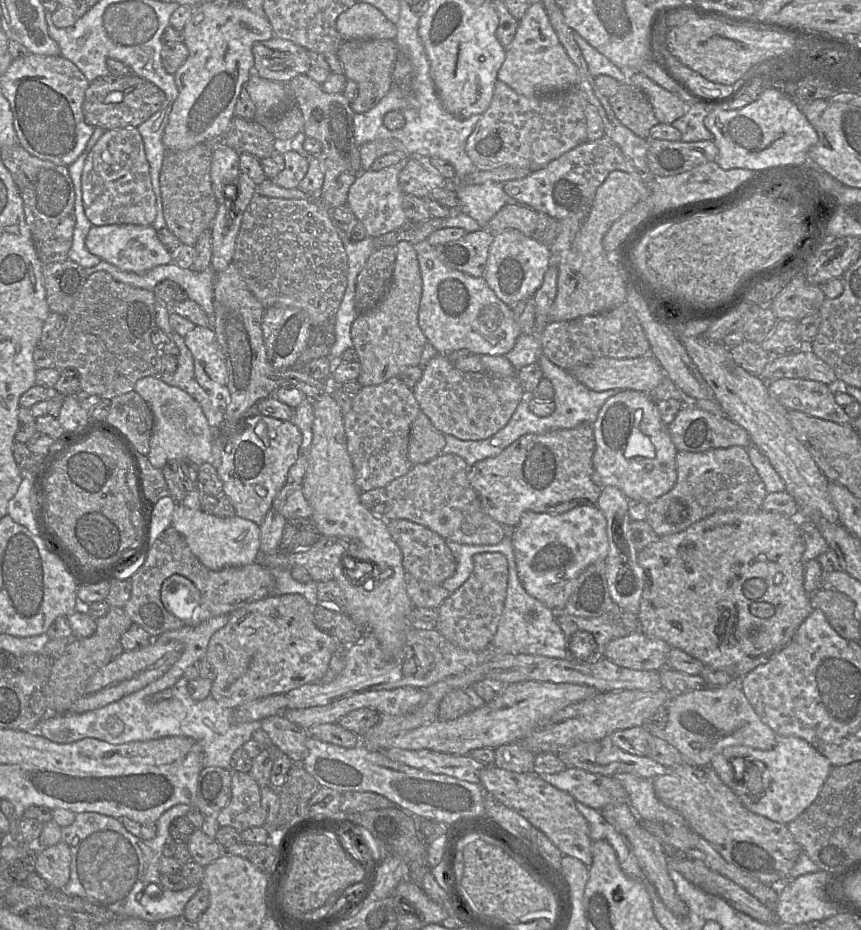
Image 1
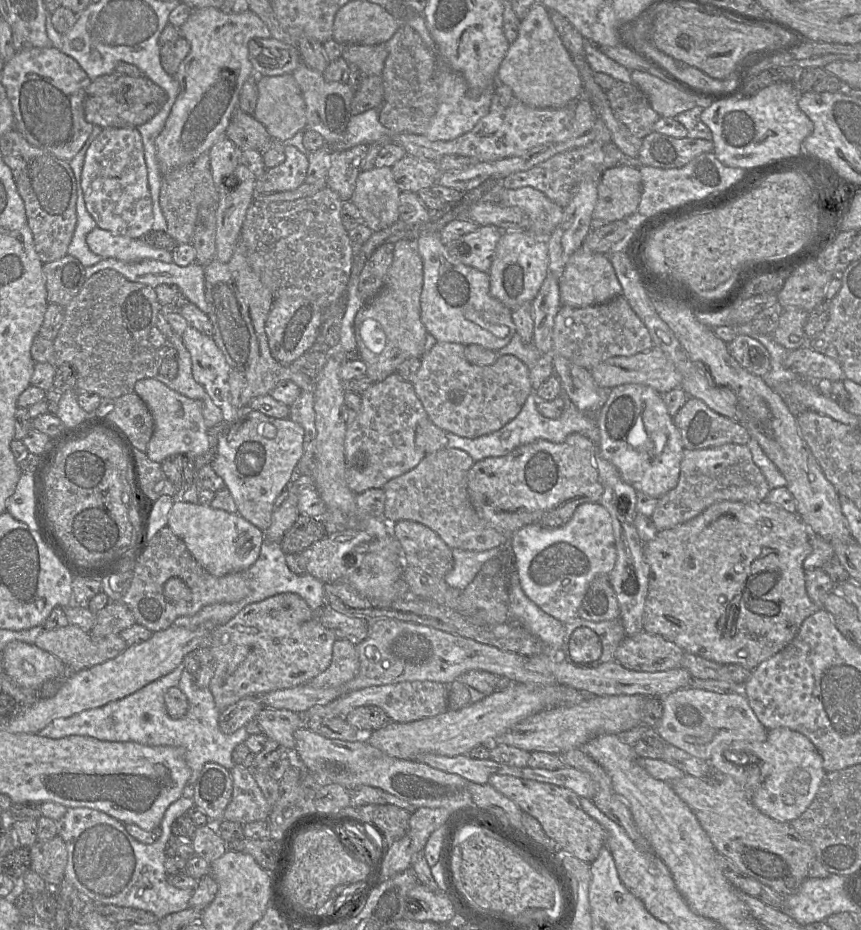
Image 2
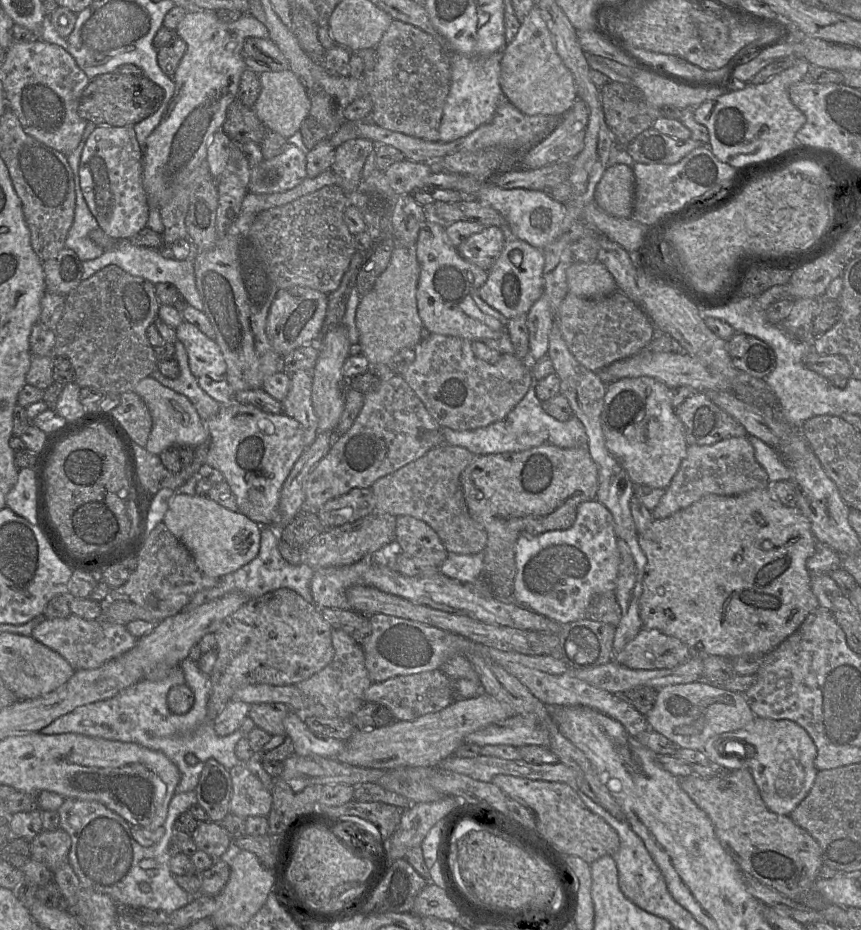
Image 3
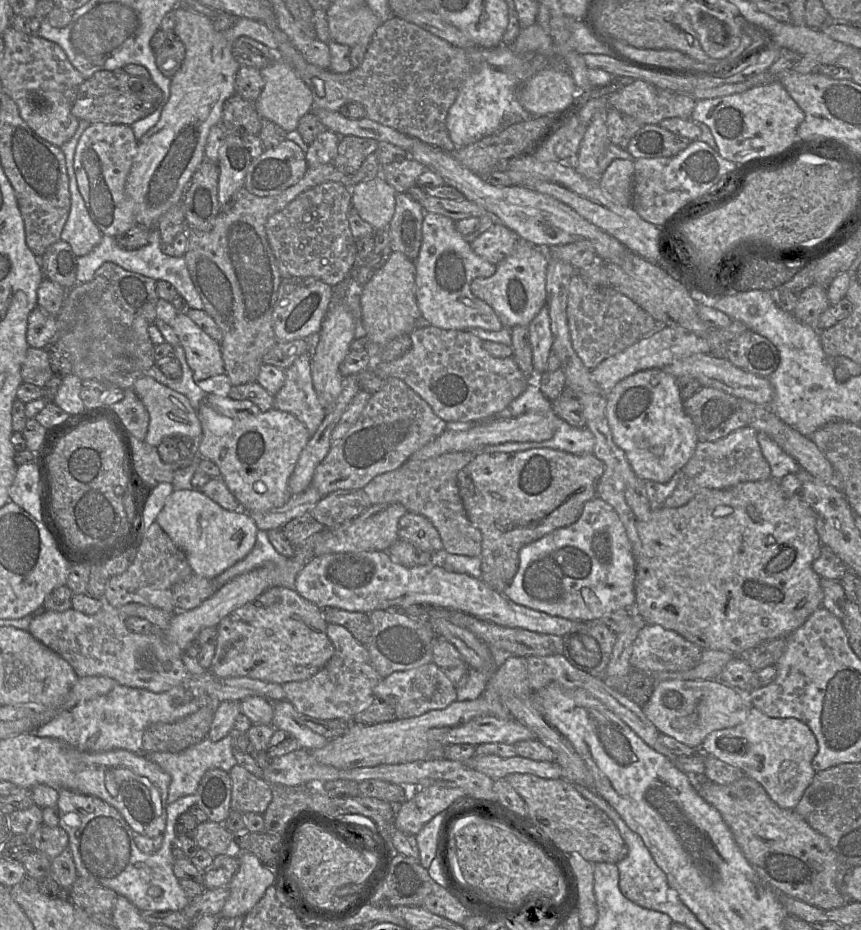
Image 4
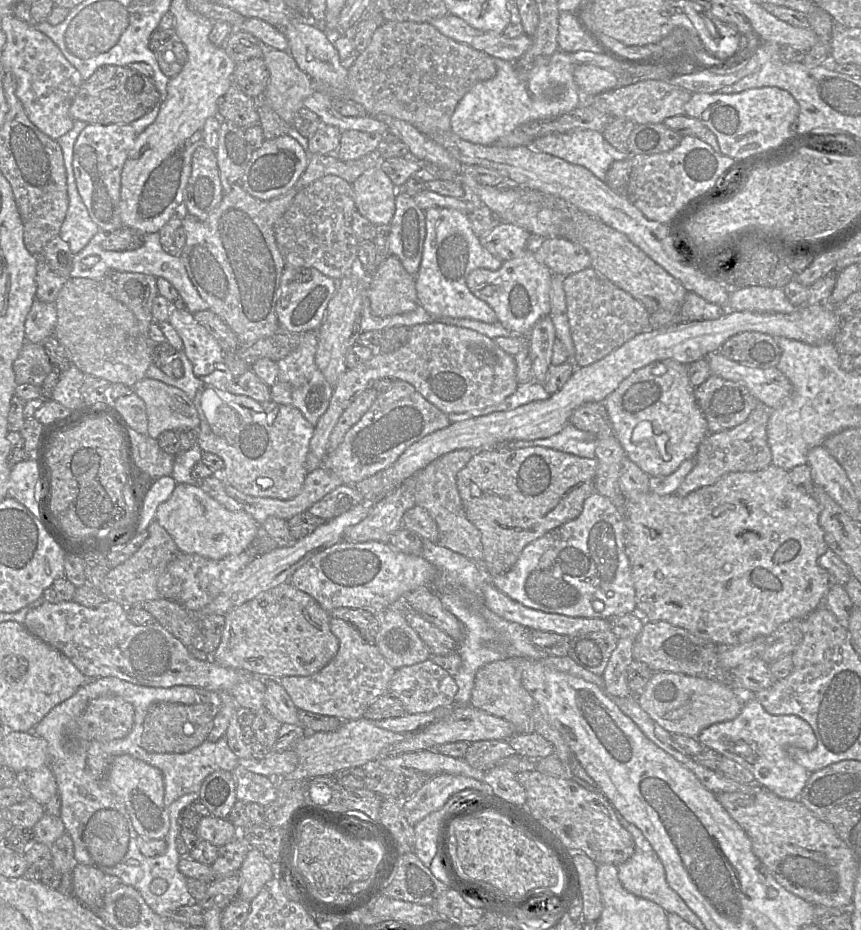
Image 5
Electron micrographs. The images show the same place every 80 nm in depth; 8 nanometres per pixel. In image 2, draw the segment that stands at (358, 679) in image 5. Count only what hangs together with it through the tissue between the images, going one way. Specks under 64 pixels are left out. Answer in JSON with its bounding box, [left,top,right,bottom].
[308,638,359,688]

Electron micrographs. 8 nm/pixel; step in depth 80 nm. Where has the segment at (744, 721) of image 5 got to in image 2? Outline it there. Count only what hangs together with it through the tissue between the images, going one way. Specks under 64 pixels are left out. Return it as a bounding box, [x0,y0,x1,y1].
[709,727,826,822]

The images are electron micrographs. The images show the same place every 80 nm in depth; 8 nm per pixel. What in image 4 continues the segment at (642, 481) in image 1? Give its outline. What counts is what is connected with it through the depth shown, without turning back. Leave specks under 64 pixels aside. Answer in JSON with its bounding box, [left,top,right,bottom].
[606,368,699,483]

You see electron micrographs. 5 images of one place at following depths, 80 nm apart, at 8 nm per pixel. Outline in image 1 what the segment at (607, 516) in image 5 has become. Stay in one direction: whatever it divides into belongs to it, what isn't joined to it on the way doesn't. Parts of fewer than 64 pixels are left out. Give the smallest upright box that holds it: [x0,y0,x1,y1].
[510,505,609,613]

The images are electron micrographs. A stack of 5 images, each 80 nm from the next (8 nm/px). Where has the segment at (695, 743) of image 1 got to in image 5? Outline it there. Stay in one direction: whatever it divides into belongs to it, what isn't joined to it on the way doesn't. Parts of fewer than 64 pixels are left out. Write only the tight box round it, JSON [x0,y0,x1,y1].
[637,672,743,738]

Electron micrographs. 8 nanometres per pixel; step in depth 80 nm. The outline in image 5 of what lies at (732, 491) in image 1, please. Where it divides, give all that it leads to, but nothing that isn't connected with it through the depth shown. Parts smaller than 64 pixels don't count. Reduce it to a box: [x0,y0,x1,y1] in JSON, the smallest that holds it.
[675,405,772,496]

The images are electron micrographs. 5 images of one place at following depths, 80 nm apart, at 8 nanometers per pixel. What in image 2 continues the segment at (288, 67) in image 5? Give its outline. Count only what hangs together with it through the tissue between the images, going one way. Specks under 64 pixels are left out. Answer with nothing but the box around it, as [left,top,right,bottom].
[253,74,307,143]

